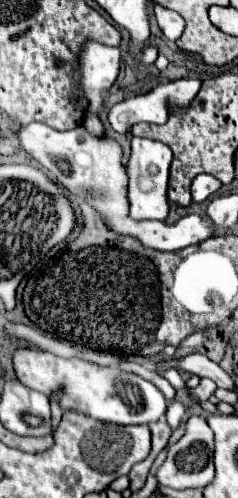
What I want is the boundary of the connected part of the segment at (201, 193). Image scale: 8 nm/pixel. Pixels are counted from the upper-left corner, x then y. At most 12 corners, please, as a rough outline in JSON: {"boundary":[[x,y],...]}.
{"boundary":[[197,175],[191,185],[193,201],[215,195],[221,181],[213,175]]}

